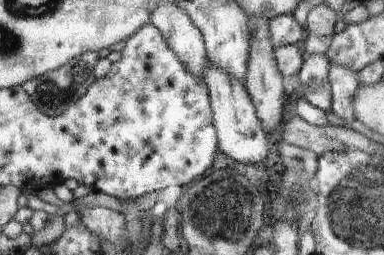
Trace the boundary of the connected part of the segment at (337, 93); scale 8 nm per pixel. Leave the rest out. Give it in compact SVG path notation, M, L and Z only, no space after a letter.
M330 62L329 81L331 82L331 110L346 124L356 120L353 110L353 96L359 88L359 79L347 66Z

